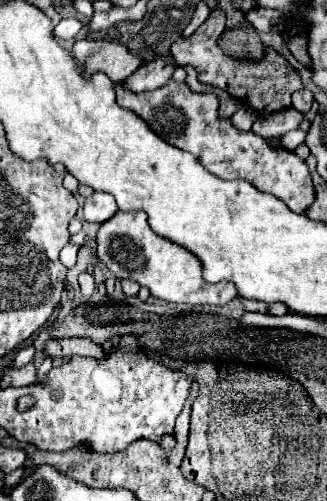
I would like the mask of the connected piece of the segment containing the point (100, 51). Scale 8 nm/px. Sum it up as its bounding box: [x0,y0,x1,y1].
[70,40,140,84]

